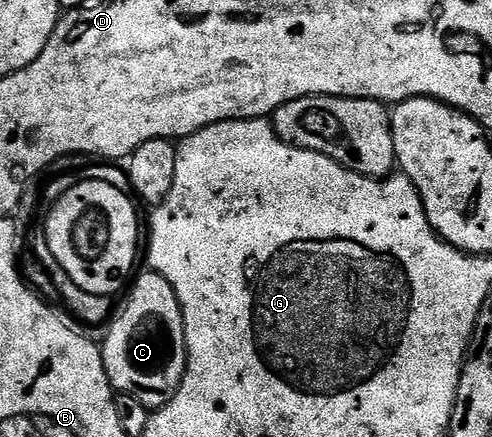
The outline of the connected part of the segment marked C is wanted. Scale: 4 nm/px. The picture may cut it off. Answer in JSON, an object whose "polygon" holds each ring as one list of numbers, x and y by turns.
{"polygon":[[145,271,133,277,126,301,118,317,116,312,109,321,106,341,101,341,100,347,104,370,115,393,136,398,146,408,157,410,174,397,186,373,186,335,176,290,159,272]]}

